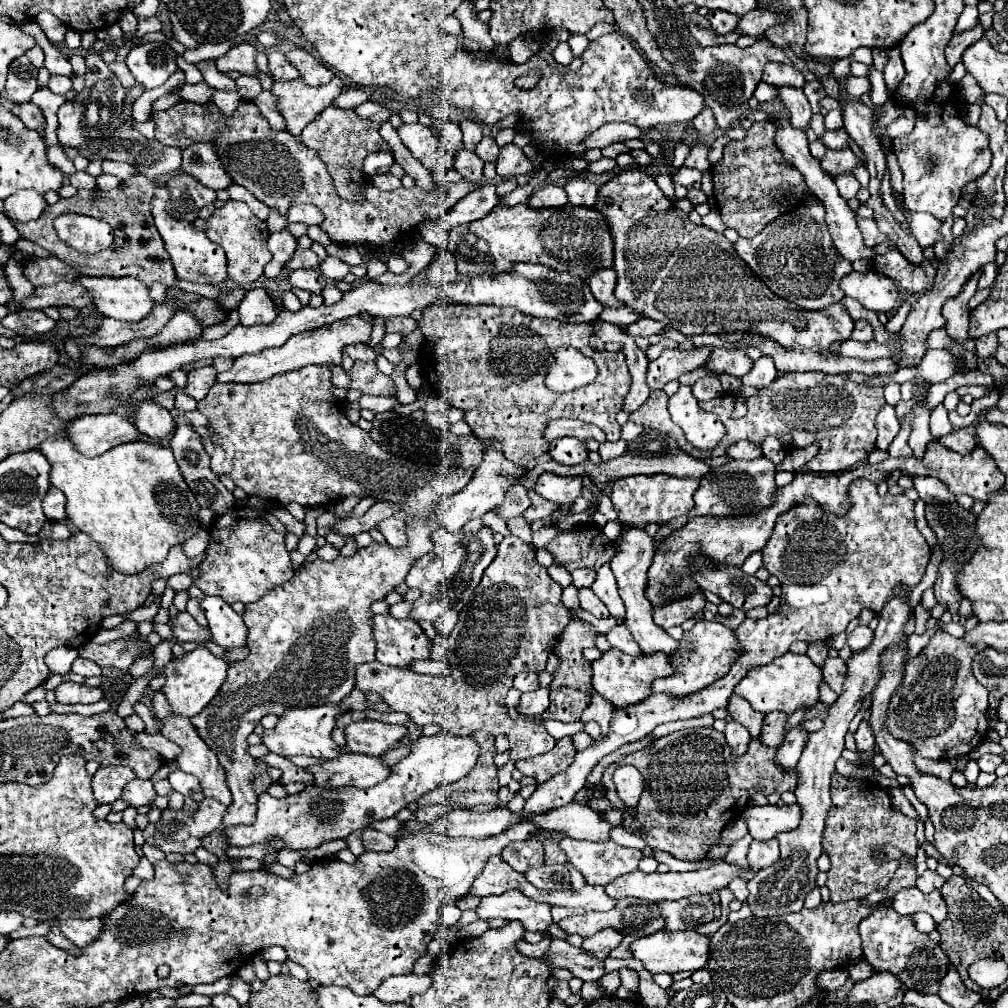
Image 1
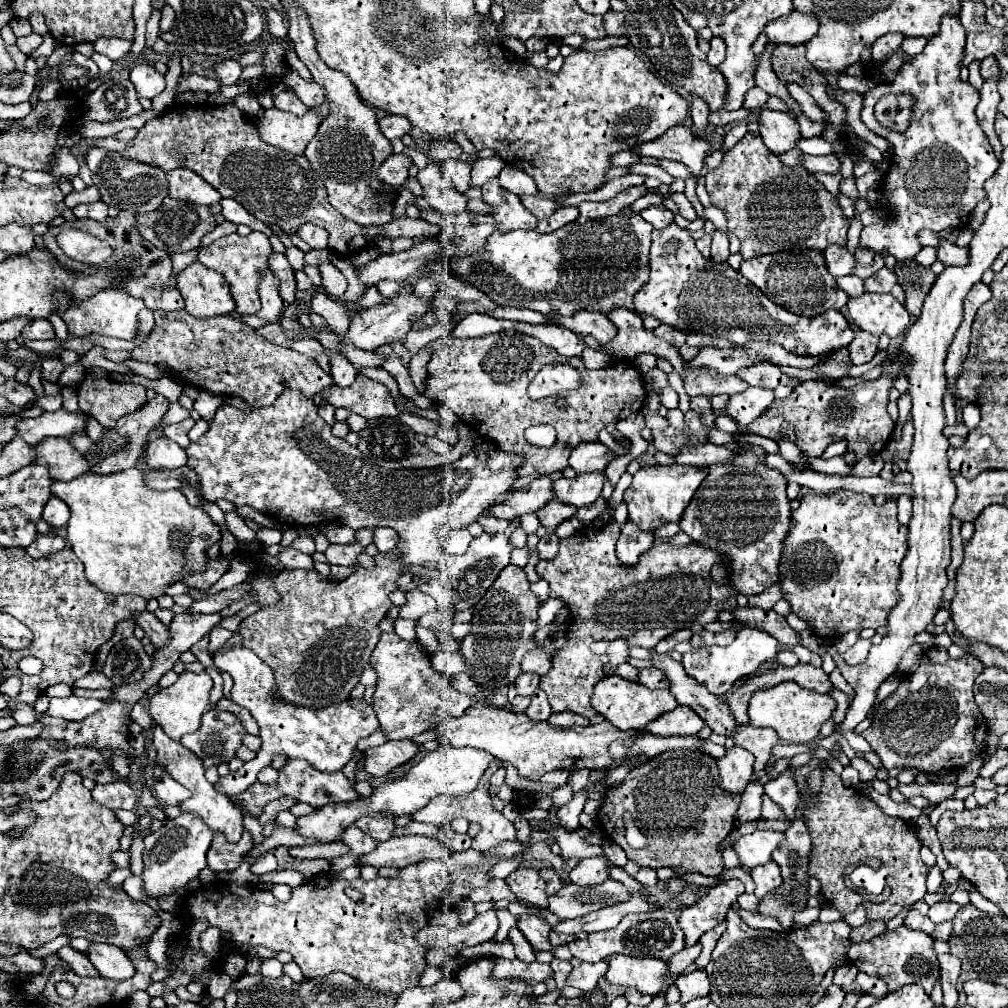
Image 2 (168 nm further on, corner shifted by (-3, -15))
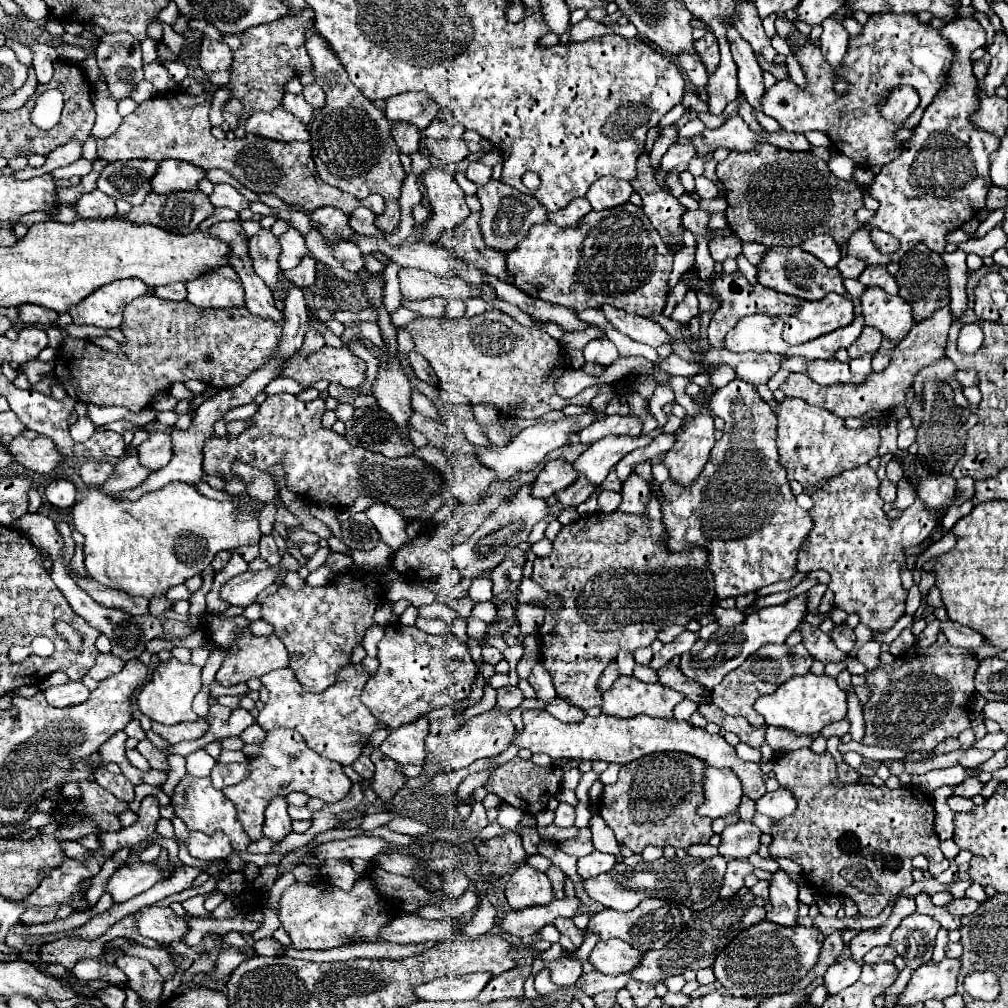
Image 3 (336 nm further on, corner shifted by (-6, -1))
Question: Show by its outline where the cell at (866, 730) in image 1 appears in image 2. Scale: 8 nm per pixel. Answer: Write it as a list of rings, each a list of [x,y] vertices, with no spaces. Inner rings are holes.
[[[932,647],[922,655],[916,673],[904,675],[900,687],[876,711],[872,725],[862,733],[880,755],[886,769],[914,767],[922,773],[964,769],[986,751],[988,723],[974,701],[974,679],[982,663],[974,655],[954,661],[946,649]]]

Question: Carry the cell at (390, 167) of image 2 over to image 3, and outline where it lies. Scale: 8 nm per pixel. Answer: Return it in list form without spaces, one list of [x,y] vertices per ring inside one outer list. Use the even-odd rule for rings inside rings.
[[[391,123],[391,135],[399,147],[399,151],[403,153],[415,153],[419,149],[419,139],[421,139],[421,131],[415,129],[415,125],[395,125]]]

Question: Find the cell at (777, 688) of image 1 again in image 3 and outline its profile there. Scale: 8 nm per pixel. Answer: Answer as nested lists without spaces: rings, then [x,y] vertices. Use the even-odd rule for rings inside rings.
[[[807,673],[803,677],[791,677],[775,693],[759,697],[755,709],[765,717],[767,725],[789,729],[797,735],[817,735],[825,725],[845,719],[847,715],[847,695],[837,687],[835,679],[827,675]]]

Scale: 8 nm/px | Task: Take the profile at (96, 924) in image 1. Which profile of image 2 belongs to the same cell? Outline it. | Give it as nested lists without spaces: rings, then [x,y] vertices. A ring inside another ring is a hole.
[[[92,943],[86,955],[92,961],[92,965],[98,969],[98,973],[106,979],[128,979],[134,975],[134,967],[130,959],[116,945]]]

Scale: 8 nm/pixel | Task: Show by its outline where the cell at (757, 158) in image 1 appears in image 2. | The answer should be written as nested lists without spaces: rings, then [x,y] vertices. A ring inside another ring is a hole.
[[[746,133],[722,159],[720,167],[706,175],[706,189],[710,193],[712,205],[722,209],[728,221],[728,231],[734,233],[740,243],[740,255],[744,259],[754,259],[766,253],[778,251],[800,251],[800,249],[818,249],[824,251],[828,245],[846,245],[848,223],[838,205],[838,199],[832,197],[824,185],[806,171],[806,167],[786,167],[760,139],[760,133]]]

